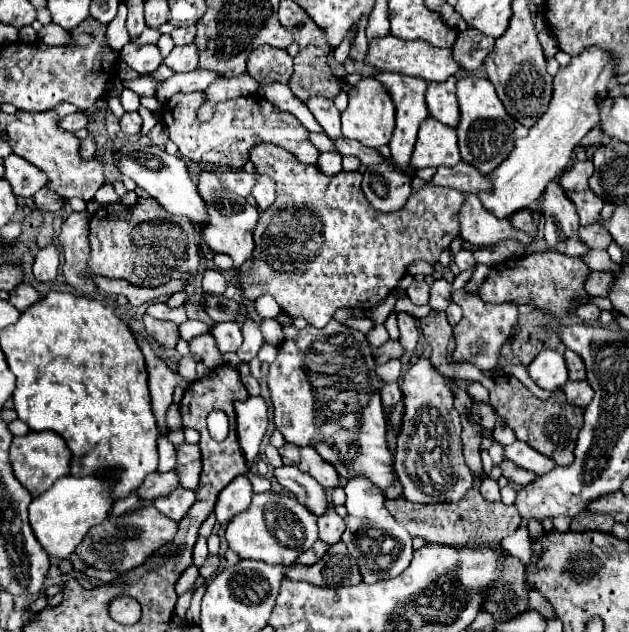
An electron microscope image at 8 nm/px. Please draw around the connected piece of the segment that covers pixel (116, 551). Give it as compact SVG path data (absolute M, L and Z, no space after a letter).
M149 505L115 519L105 519L103 523L91 527L91 531L87 531L85 539L79 543L75 553L95 569L115 569L123 573L137 567L139 563L145 563L145 559L149 559L157 549L173 541L177 531L179 525L173 519Z

